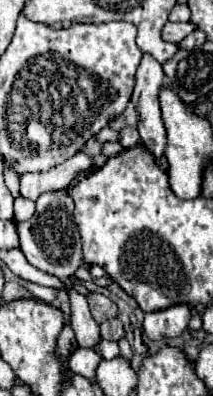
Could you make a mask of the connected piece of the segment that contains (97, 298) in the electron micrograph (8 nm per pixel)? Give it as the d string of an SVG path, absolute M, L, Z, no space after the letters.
M91 293L91 295L87 295L87 299L89 299L91 315L93 315L93 319L97 323L101 323L101 321L111 319L111 317L117 315L117 305L109 297L105 297L101 293Z

